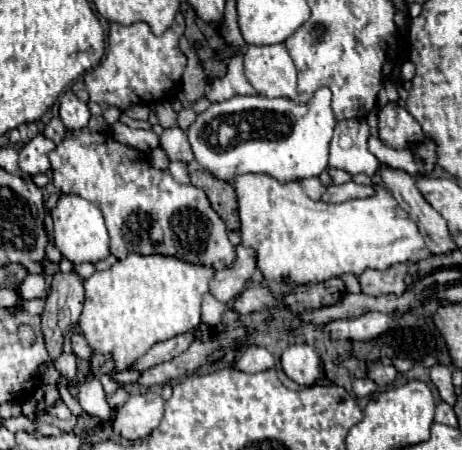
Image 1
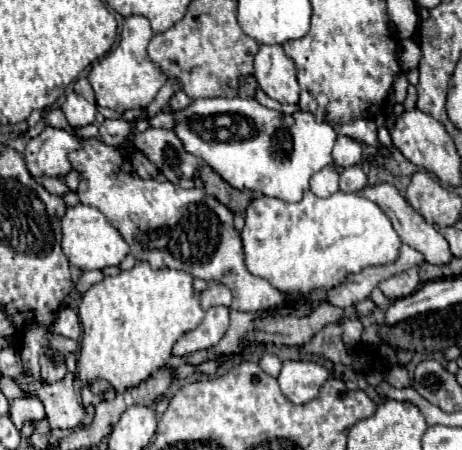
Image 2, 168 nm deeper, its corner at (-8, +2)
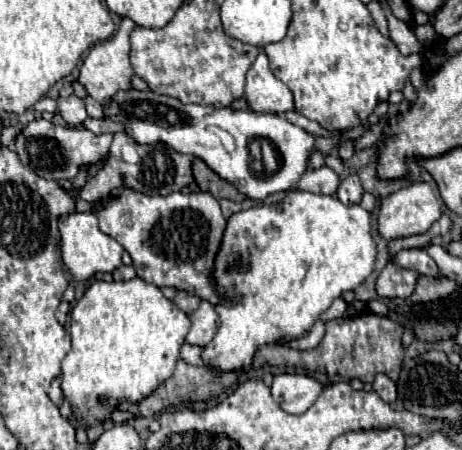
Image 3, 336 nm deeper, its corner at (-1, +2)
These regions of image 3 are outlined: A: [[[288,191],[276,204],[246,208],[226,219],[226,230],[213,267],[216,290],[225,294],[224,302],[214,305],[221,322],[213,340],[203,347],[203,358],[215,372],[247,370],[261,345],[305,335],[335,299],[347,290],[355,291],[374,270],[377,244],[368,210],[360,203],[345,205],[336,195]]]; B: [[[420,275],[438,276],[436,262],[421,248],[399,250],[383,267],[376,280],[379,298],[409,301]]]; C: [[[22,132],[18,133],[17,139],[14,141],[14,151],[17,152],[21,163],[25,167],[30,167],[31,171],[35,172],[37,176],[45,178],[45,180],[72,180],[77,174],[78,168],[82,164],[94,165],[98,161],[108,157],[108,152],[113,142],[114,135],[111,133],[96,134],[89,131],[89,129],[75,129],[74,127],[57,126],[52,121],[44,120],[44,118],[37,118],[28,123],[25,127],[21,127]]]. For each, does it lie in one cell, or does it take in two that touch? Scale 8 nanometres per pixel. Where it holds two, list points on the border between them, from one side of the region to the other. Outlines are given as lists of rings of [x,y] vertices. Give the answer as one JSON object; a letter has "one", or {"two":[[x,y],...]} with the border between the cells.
{"A":"one","B":{"two":[[390,261],[401,267],[413,269],[420,274]]},"C":"one"}

